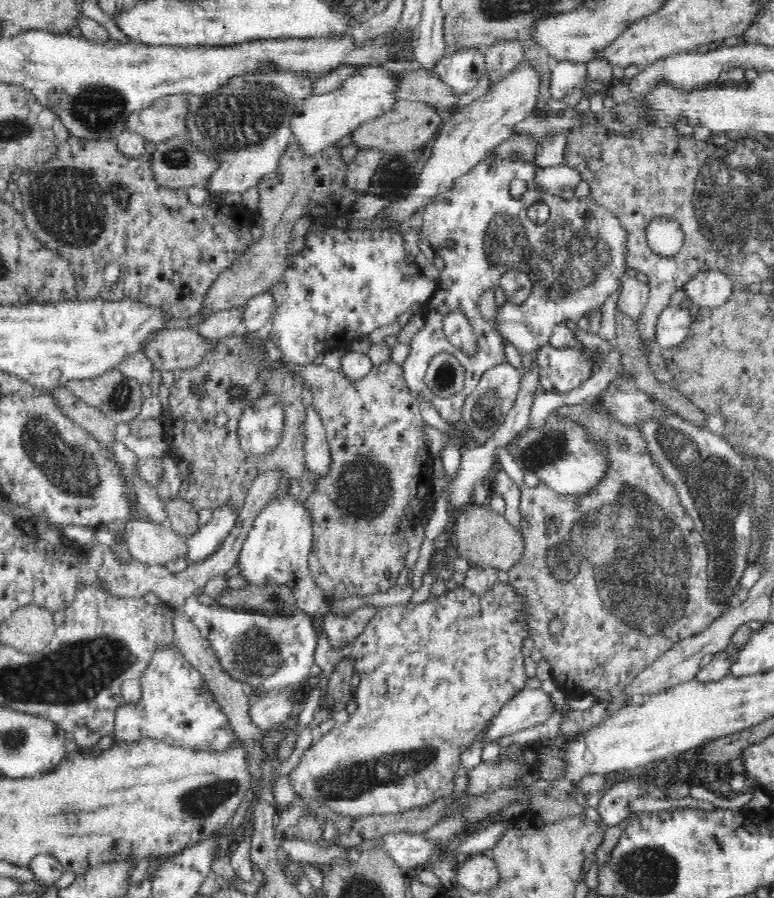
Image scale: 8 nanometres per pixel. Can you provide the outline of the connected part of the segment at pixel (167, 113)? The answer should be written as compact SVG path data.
M169 94L155 98L147 107L132 111L125 118L125 130L158 144L168 138L186 136L185 95Z

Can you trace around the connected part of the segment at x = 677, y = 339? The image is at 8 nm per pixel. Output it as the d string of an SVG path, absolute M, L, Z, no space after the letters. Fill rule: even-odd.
M668 305L658 316L656 341L662 349L680 344L690 334L694 320L689 308Z

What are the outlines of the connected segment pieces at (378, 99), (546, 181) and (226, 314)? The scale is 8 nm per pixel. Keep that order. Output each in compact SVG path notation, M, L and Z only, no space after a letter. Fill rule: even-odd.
M362 66L350 78L326 94L316 94L296 102L294 112L288 121L291 143L300 148L301 154L314 157L336 146L339 140L348 136L363 122L375 119L390 110L396 102L393 97L395 89L395 75L381 66Z
M566 165L539 168L534 172L536 191L553 195L558 195L562 189L567 188L574 191L582 181L582 176Z
M246 305L212 311L206 314L205 318L196 327L196 330L212 341L218 341L226 336L237 335L242 331L244 310L246 310Z

